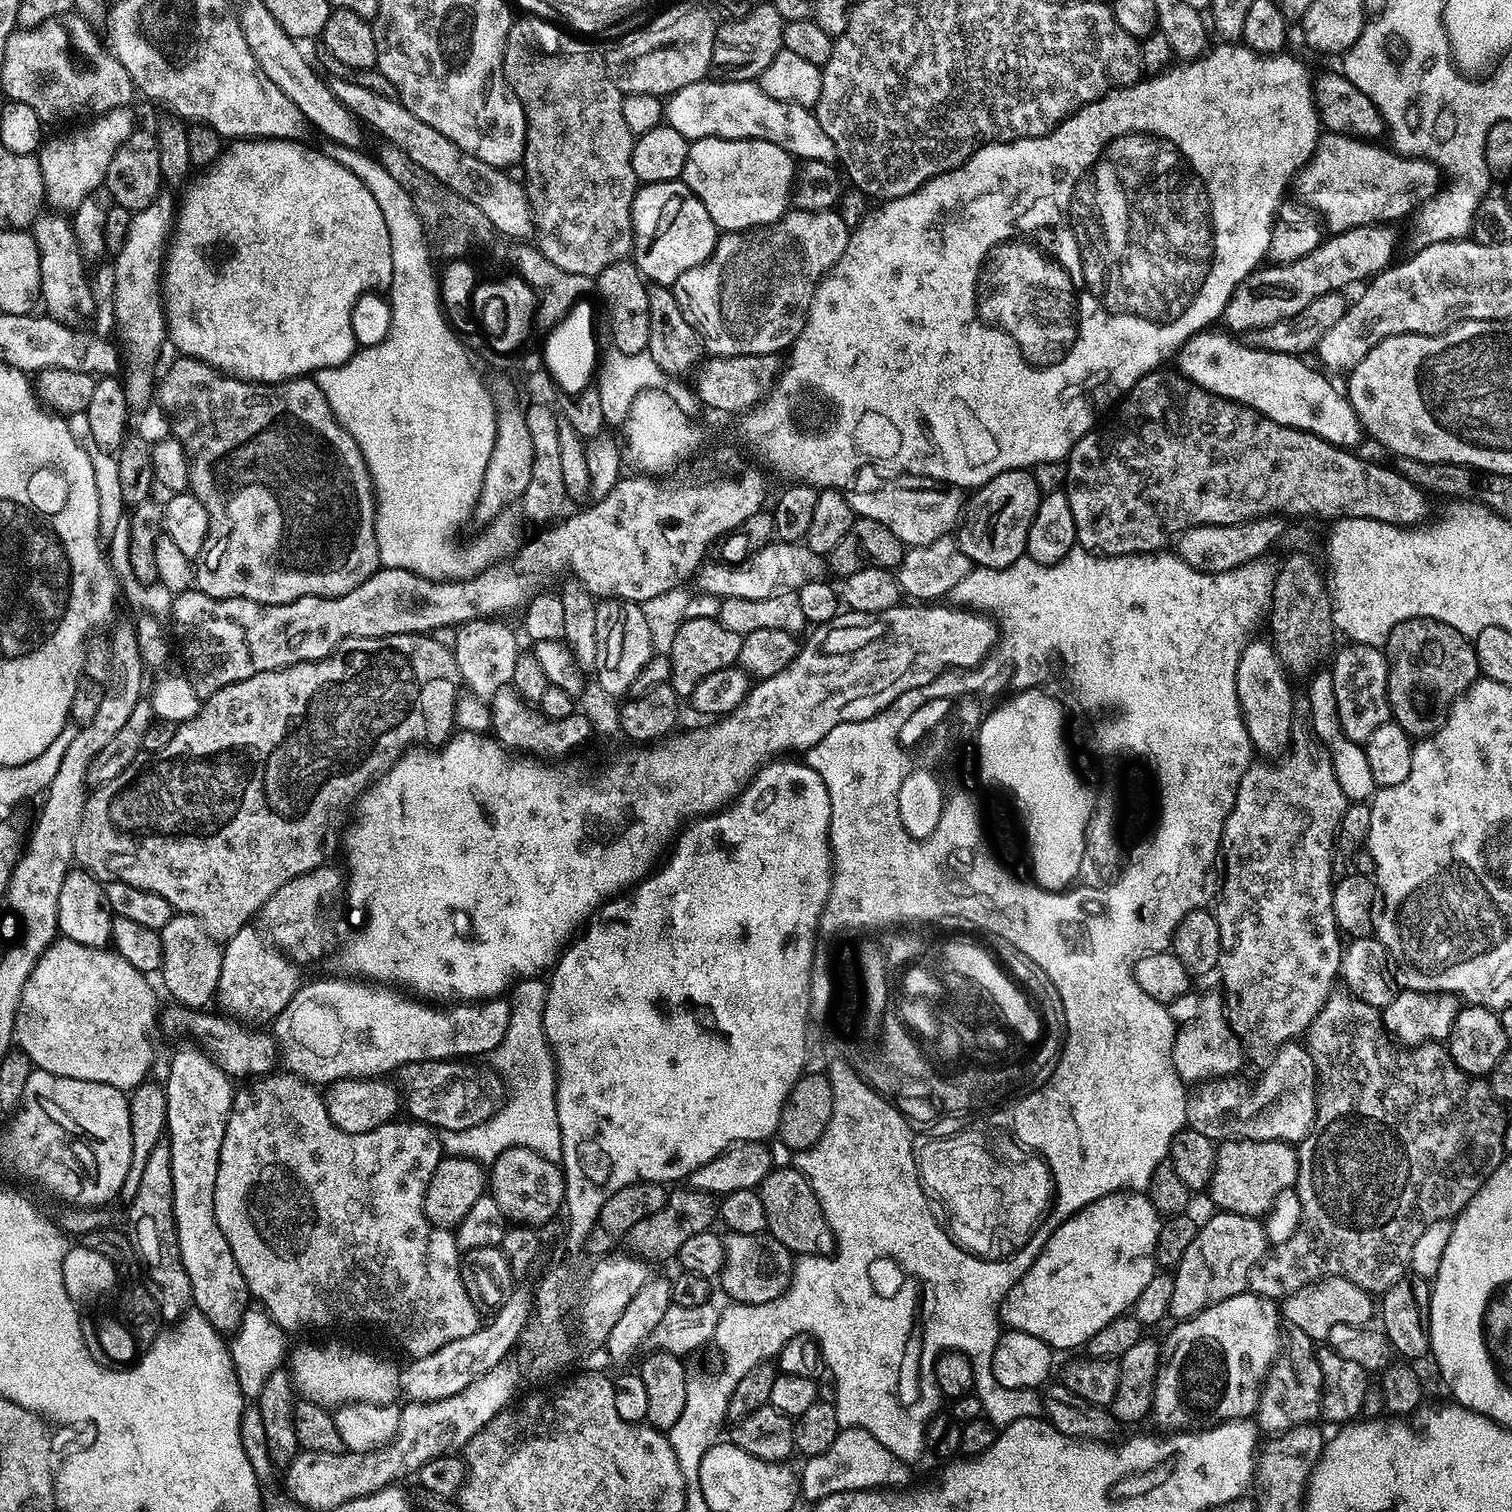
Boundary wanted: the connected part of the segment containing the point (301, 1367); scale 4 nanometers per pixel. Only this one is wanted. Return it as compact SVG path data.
M300 1344L291 1349L296 1360L287 1357L286 1368L296 1368L296 1378L291 1381L293 1389L303 1399L332 1410L346 1404L390 1404L400 1396L401 1365L383 1360L372 1352L360 1348L343 1348L340 1344Z

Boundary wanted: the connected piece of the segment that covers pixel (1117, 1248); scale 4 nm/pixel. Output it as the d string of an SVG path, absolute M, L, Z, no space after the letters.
M1136 1190L1111 1192L1108 1196L1098 1198L1093 1204L1086 1205L1082 1211L1075 1212L1069 1220L1062 1222L1058 1226L1058 1230L1054 1230L1054 1234L1046 1242L1046 1246L1040 1251L1038 1258L1034 1258L1030 1270L1026 1270L1026 1274L1022 1274L1020 1281L1006 1294L1006 1298L1000 1303L998 1309L1001 1321L1011 1331L1034 1334L1034 1338L1042 1338L1042 1342L1046 1342L1049 1348L1053 1350L1059 1350L1059 1348L1083 1349L1087 1345L1088 1340L1094 1338L1094 1334L1098 1334L1098 1330L1102 1330L1110 1322L1116 1320L1117 1317L1125 1315L1135 1305L1138 1294L1142 1294L1142 1290L1146 1290L1146 1282L1150 1282L1150 1278L1157 1275L1158 1265L1155 1254L1158 1230L1161 1223L1162 1217L1155 1206L1148 1201L1147 1195L1141 1194Z

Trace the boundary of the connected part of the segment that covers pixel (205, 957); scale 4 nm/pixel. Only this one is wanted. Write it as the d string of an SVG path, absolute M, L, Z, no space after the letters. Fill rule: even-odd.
M173 914L170 922L158 931L162 942L158 976L164 979L164 988L173 996L171 999L193 1010L203 1009L208 1003L211 1005L218 986L218 974L226 967L226 960L220 953L221 945L211 940L192 916Z

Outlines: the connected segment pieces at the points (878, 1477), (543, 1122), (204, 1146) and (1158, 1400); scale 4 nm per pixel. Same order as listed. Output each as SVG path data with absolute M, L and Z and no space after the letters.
M848 1427L840 1430L835 1436L834 1442L830 1444L828 1450L823 1451L820 1455L807 1457L804 1464L804 1470L801 1469L801 1495L803 1499L808 1499L809 1502L821 1500L824 1497L829 1497L830 1494L855 1492L858 1489L883 1487L888 1482L896 1481L900 1476L900 1462L892 1452L886 1450L882 1446L882 1442L878 1438L874 1438L868 1430L862 1430L861 1427Z
M543 979L522 980L510 992L512 1013L508 1019L506 1032L501 1042L490 1053L492 1064L504 1075L508 1083L508 1097L504 1105L493 1111L489 1120L478 1126L470 1126L470 1130L461 1132L444 1132L442 1148L447 1155L461 1156L466 1160L475 1160L481 1166L491 1166L502 1154L502 1150L511 1148L529 1148L534 1154L542 1154L547 1160L562 1161L562 1134L558 1126L558 1110L556 1109L556 1064L552 1052L548 1049L548 1040L544 1037L544 1007L546 1006L547 983Z
M203 1051L198 1052L176 1052L172 1056L172 1065L168 1068L168 1080L164 1084L166 1094L166 1139L170 1146L170 1174L174 1174L174 1222L176 1223L176 1233L178 1234L178 1250L182 1258L182 1266L186 1270L186 1278L190 1278L192 1287L192 1304L195 1311L201 1312L204 1317L213 1324L216 1331L221 1334L235 1333L240 1327L240 1320L244 1316L244 1311L250 1306L250 1293L248 1283L242 1278L242 1270L238 1270L238 1262L234 1262L234 1254L230 1254L230 1242L226 1242L226 1234L218 1226L218 1218L214 1218L214 1190L216 1189L216 1179L218 1178L218 1158L222 1150L222 1138L226 1134L226 1122L232 1109L232 1098L234 1095L234 1084L229 1076L212 1060L212 1057Z
M1245 1290L1234 1294L1234 1298L1226 1298L1222 1302L1212 1304L1206 1310L1202 1310L1197 1316L1192 1316L1189 1320L1181 1320L1175 1325L1176 1329L1165 1338L1164 1344L1159 1345L1159 1359L1156 1361L1156 1384L1152 1388L1152 1410L1150 1413L1151 1423L1156 1423L1164 1432L1168 1434L1199 1434L1205 1428L1214 1428L1217 1424L1225 1424L1231 1420L1246 1420L1255 1417L1256 1403L1260 1400L1260 1389L1262 1381L1268 1375L1269 1368L1272 1367L1277 1355L1278 1344L1276 1348L1276 1331L1279 1330L1281 1321L1271 1303L1265 1300L1263 1296L1257 1296L1251 1290Z

